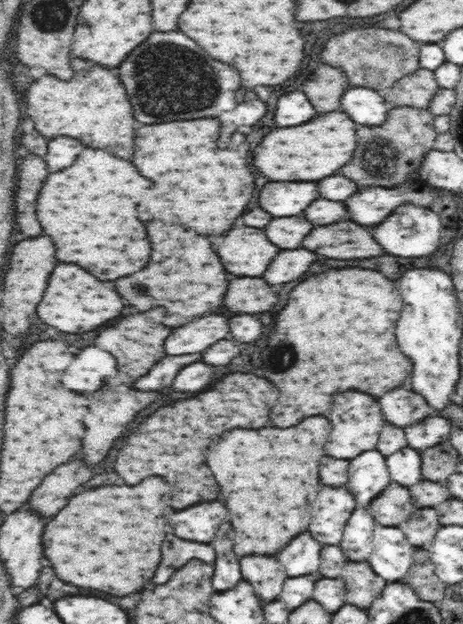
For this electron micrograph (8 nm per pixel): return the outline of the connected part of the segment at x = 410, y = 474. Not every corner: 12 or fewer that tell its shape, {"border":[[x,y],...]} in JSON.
{"border":[[406,447],[386,457],[392,481],[422,480],[420,451]]}

